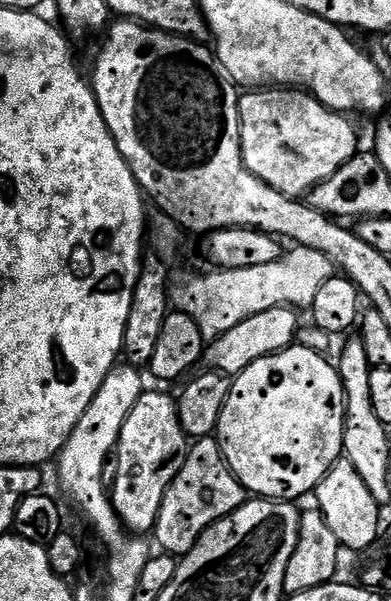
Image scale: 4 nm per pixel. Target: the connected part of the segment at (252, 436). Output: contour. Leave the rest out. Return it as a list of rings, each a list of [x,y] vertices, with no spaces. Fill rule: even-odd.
[[[290,346],[281,352],[271,354],[267,358],[259,358],[259,362],[251,362],[247,370],[243,370],[238,376],[232,377],[227,402],[223,406],[223,414],[219,414],[215,439],[221,448],[223,458],[227,466],[235,474],[238,482],[245,487],[246,493],[257,498],[266,500],[287,500],[290,502],[300,501],[300,496],[312,493],[318,486],[321,479],[331,470],[331,466],[339,459],[342,459],[345,447],[343,446],[343,434],[345,433],[345,387],[341,381],[341,373],[338,372],[336,363],[325,361],[326,357],[314,348],[304,346]]]

